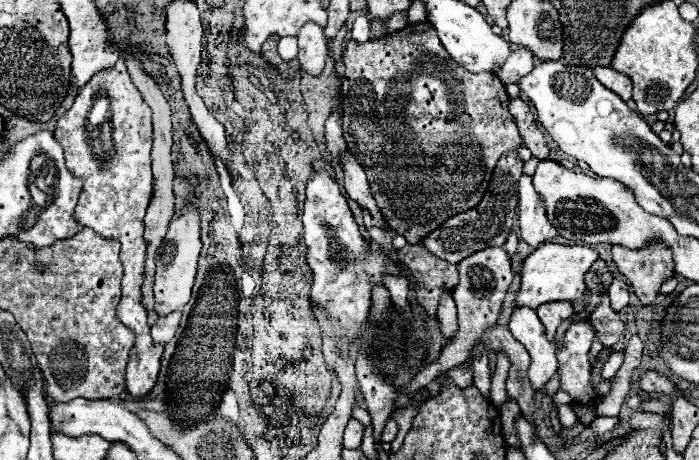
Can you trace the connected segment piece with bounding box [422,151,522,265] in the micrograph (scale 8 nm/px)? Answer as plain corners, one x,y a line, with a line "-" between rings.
514,151
504,153
498,161
498,165
494,167
490,185
482,197
482,201
474,207
468,209
464,213
458,213
454,217
448,219
448,223
444,223
440,229
436,229
434,233
430,233
424,239
424,247
428,251
432,251
432,255
436,255
438,259
444,259
448,263
460,263
464,257
486,249
486,247
496,247
496,245
504,245
508,233
512,231
514,219
516,219
516,205
518,205
518,179
522,175
522,159
514,155

